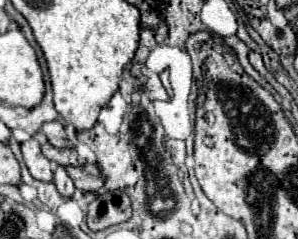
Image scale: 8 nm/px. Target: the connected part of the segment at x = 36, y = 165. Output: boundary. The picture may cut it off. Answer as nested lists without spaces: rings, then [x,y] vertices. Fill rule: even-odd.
[[[29,139],[29,141],[21,143],[21,151],[23,151],[23,161],[25,161],[27,169],[35,179],[47,181],[47,183],[53,181],[51,161],[41,153],[37,139]]]

